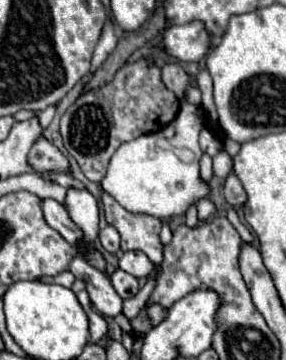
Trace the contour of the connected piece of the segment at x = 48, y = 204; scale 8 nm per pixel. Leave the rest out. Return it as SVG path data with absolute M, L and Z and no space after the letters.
M43 199L41 201L41 209L43 209L43 217L45 217L49 227L59 231L61 237L67 239L71 245L79 245L77 241L81 239L81 231L69 219L69 215L67 215L67 211L65 211L65 207L61 203L57 203L55 199Z

